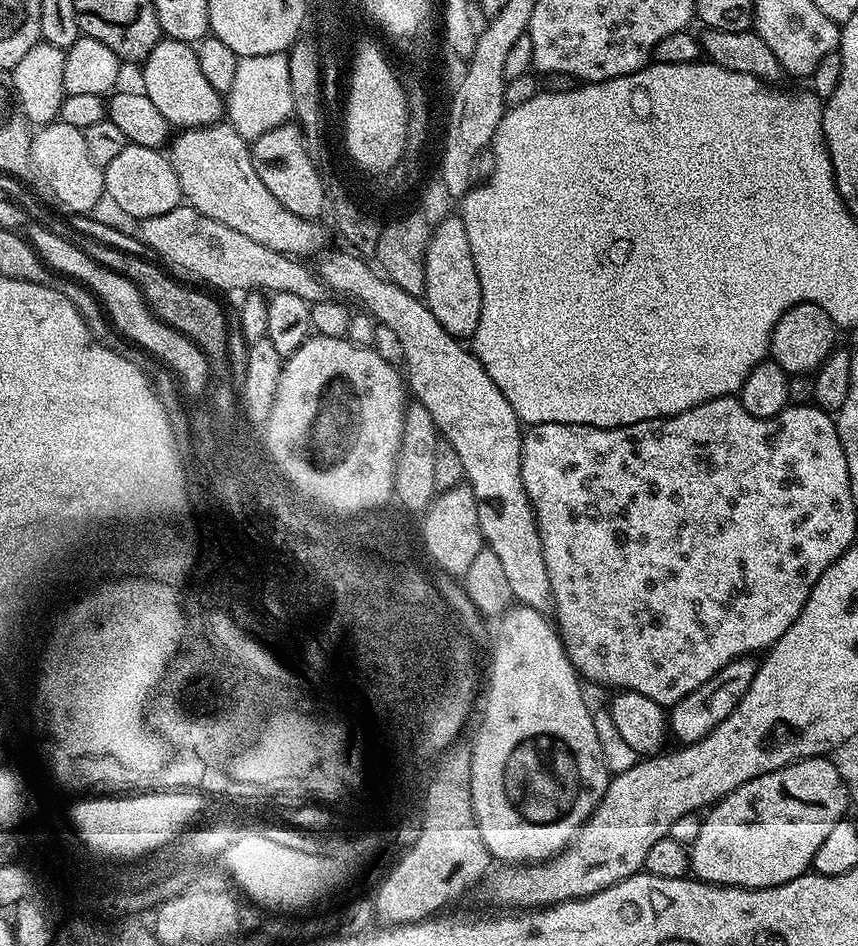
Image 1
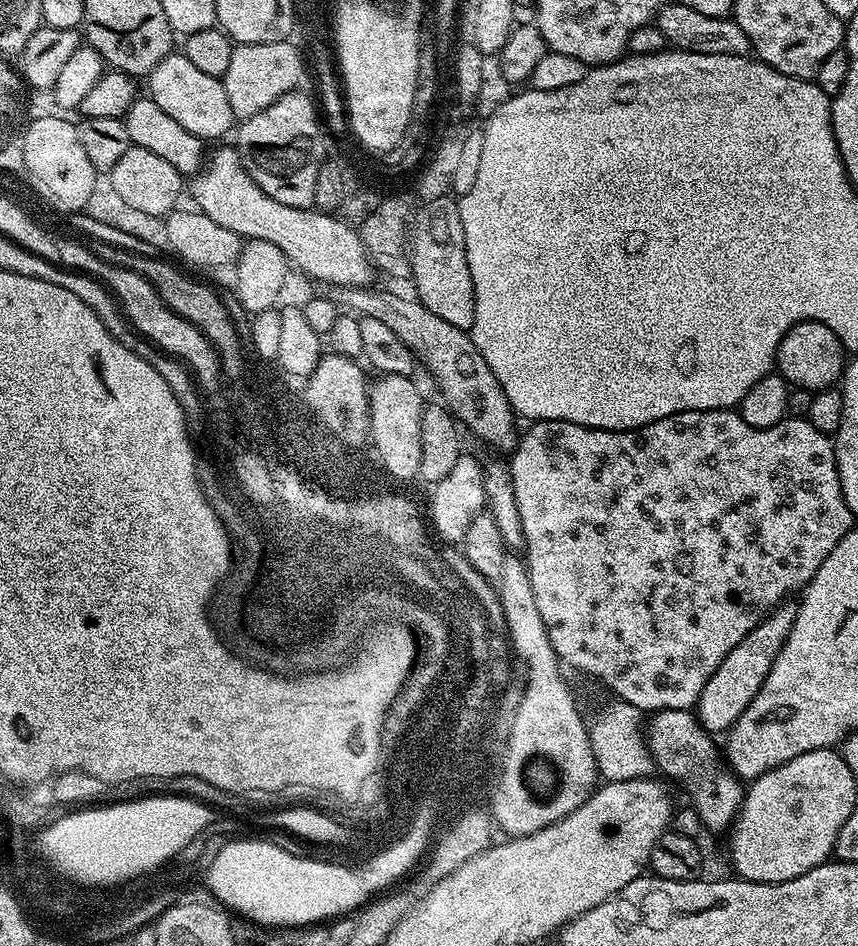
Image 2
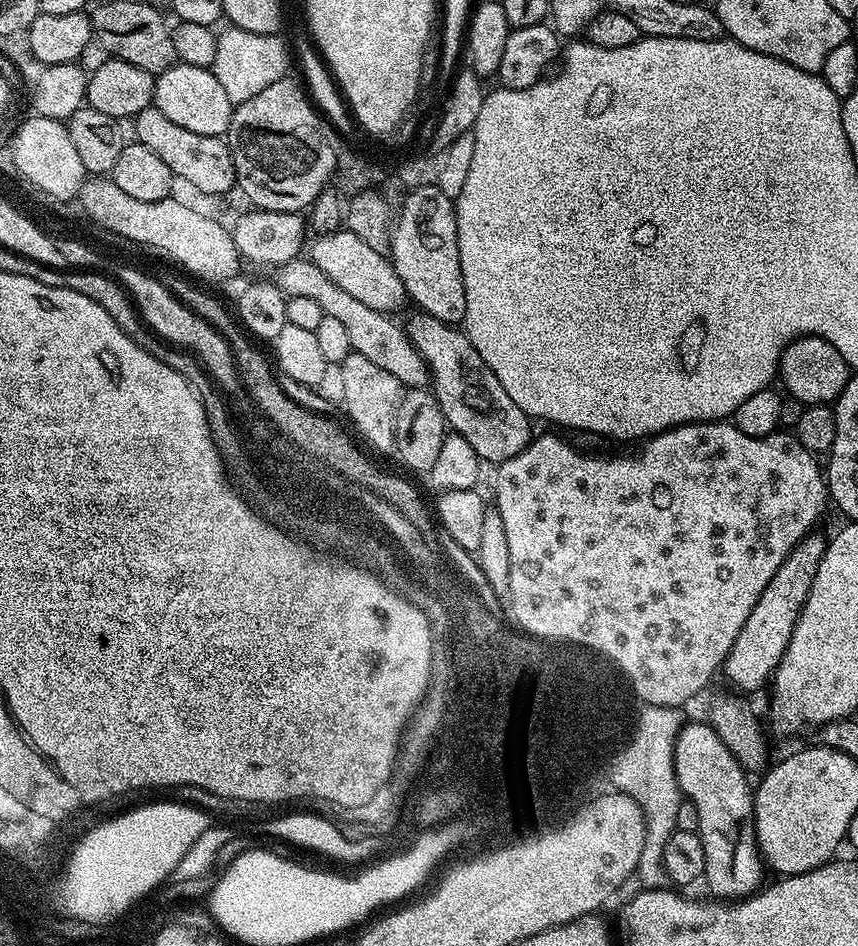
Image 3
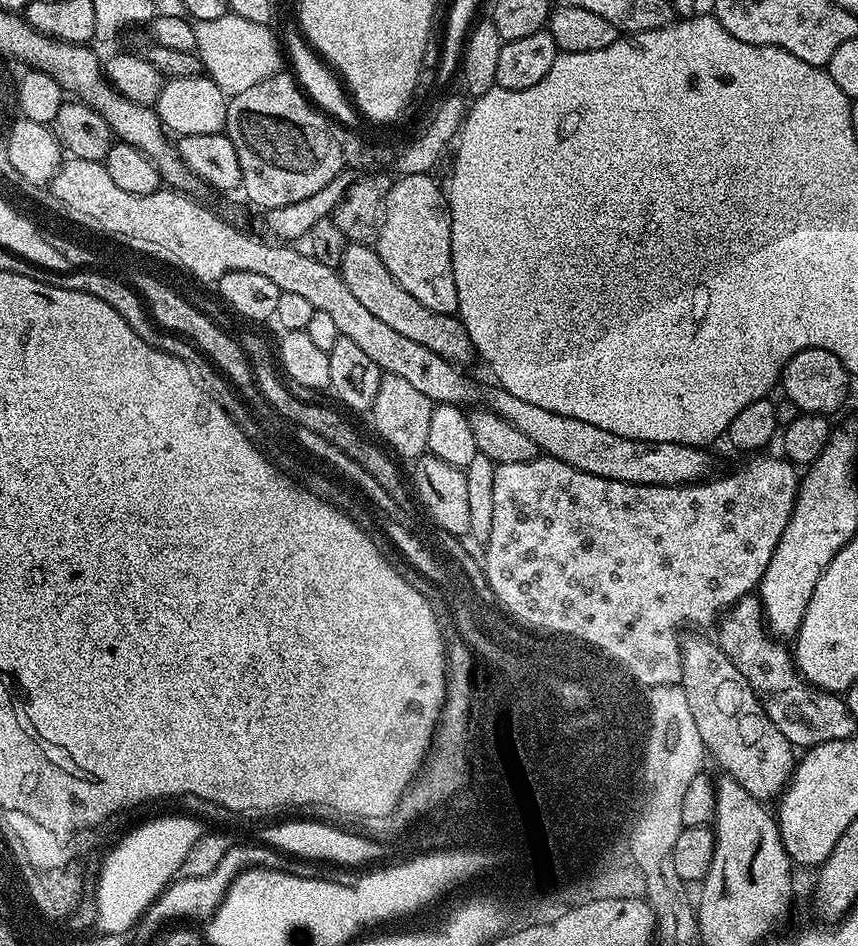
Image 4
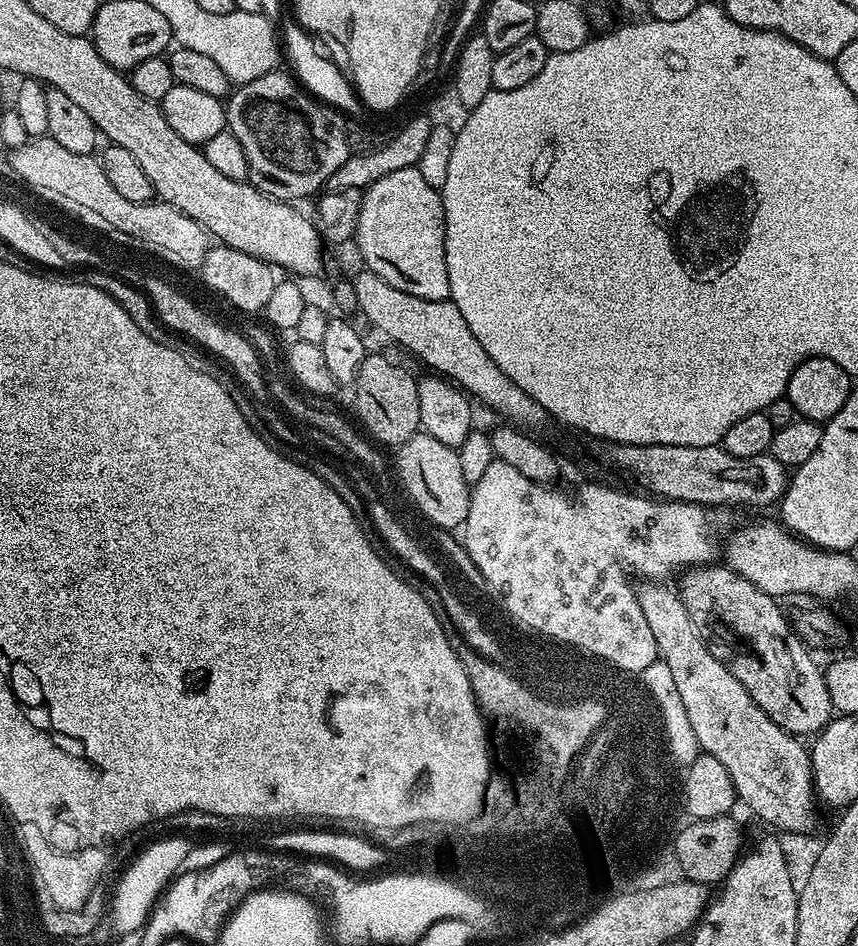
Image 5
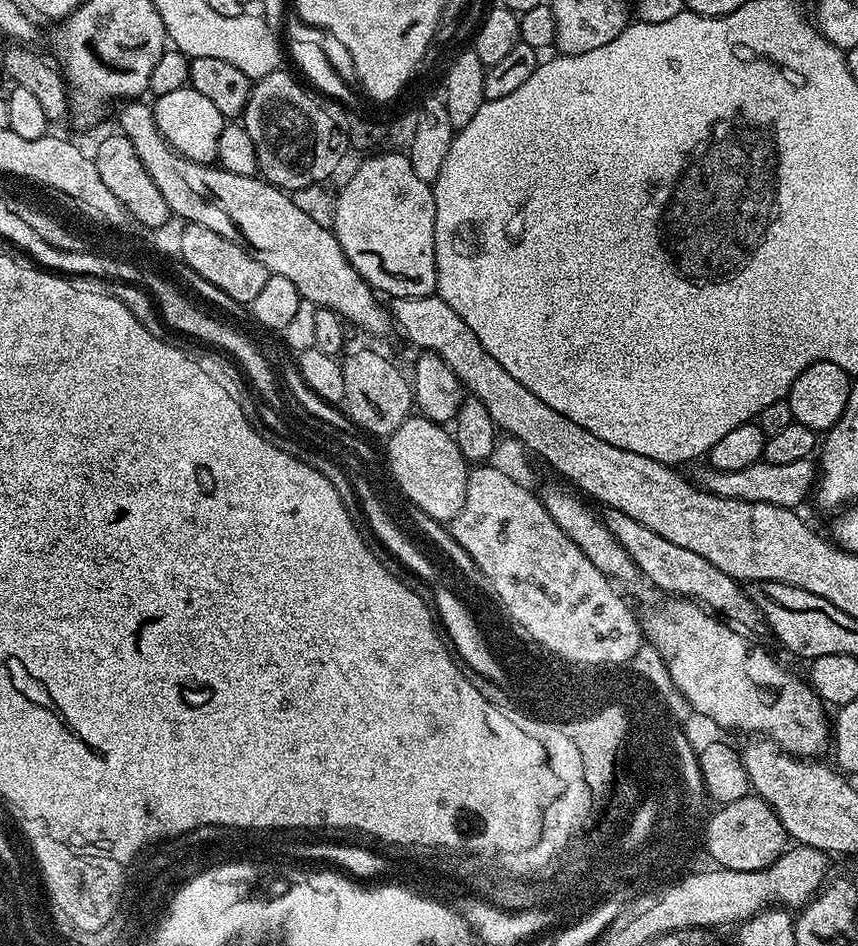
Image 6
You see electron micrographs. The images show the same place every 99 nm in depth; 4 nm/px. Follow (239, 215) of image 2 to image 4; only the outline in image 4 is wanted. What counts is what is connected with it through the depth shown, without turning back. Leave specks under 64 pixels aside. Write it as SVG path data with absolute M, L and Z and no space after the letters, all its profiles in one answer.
M349 243L344 249L338 271L346 286L350 286L350 294L354 294L354 298L358 298L358 302L362 302L362 306L366 306L370 314L386 322L386 326L391 326L396 333L421 346L430 346L434 354L446 358L454 365L464 366L468 359L473 359L474 349L459 315L438 314L422 306L418 298L406 294L406 290L402 290L402 286L398 286L398 282L390 274L390 270L386 270L375 247Z

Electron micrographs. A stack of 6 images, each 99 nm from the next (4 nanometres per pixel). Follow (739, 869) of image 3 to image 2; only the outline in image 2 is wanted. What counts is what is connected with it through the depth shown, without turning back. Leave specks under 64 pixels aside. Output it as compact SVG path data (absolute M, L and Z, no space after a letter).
M663 708L660 712L651 713L646 720L646 739L653 765L659 771L661 768L669 781L677 780L692 795L691 807L700 815L705 829L709 833L720 832L723 828L724 831L731 829L744 800L745 789L741 781L727 767L722 766L718 744L712 741L715 739L700 725L695 711Z

